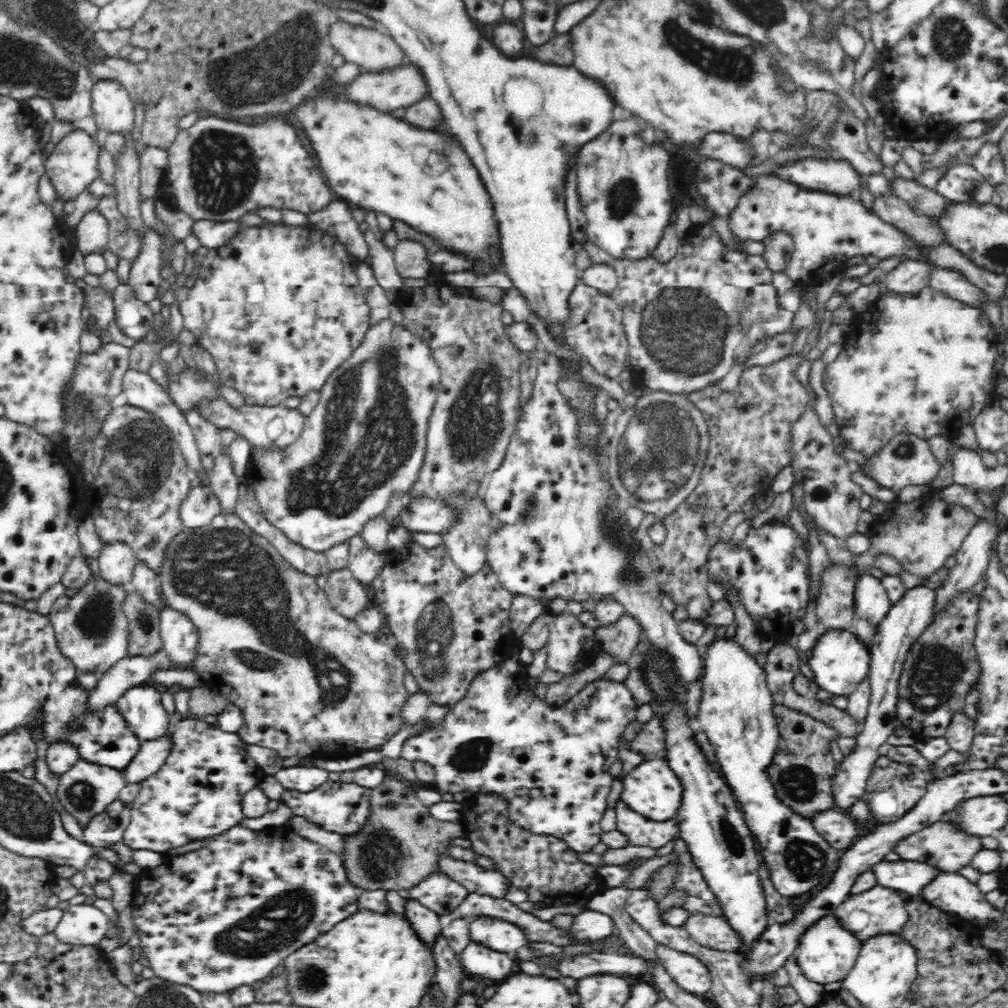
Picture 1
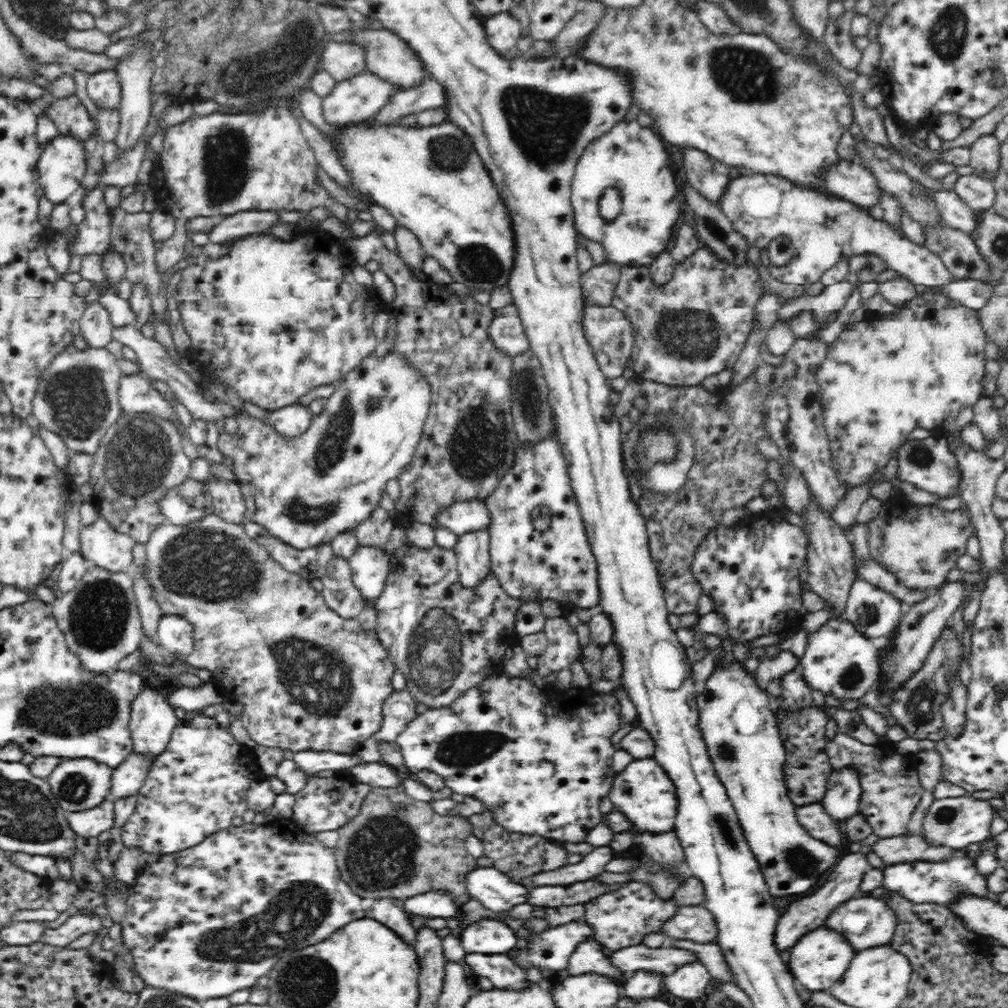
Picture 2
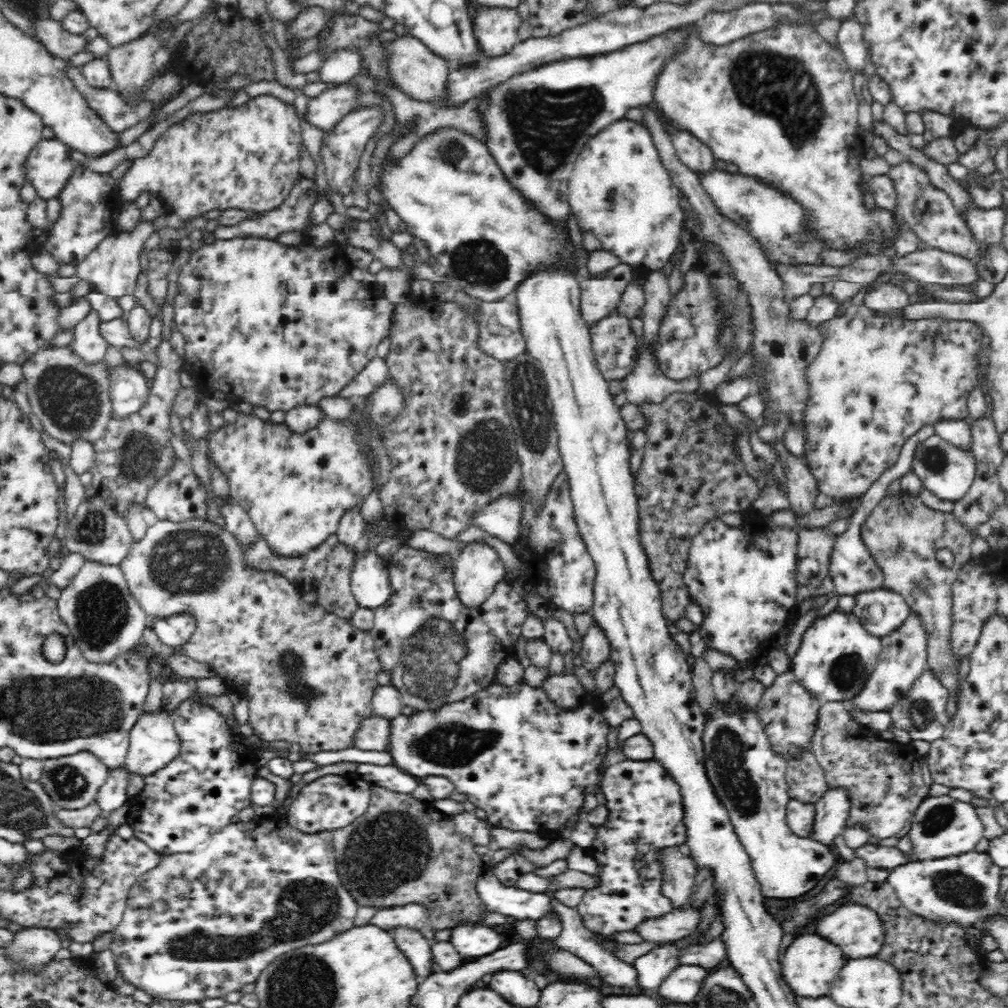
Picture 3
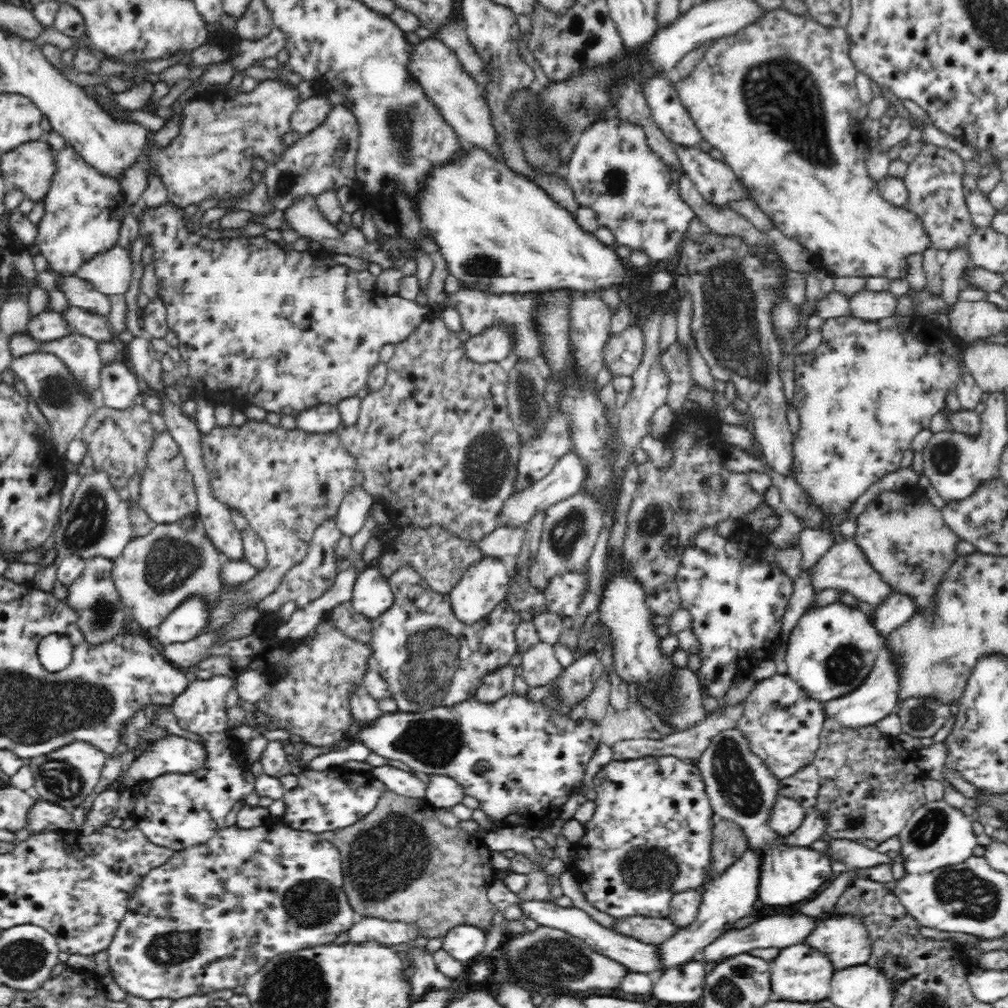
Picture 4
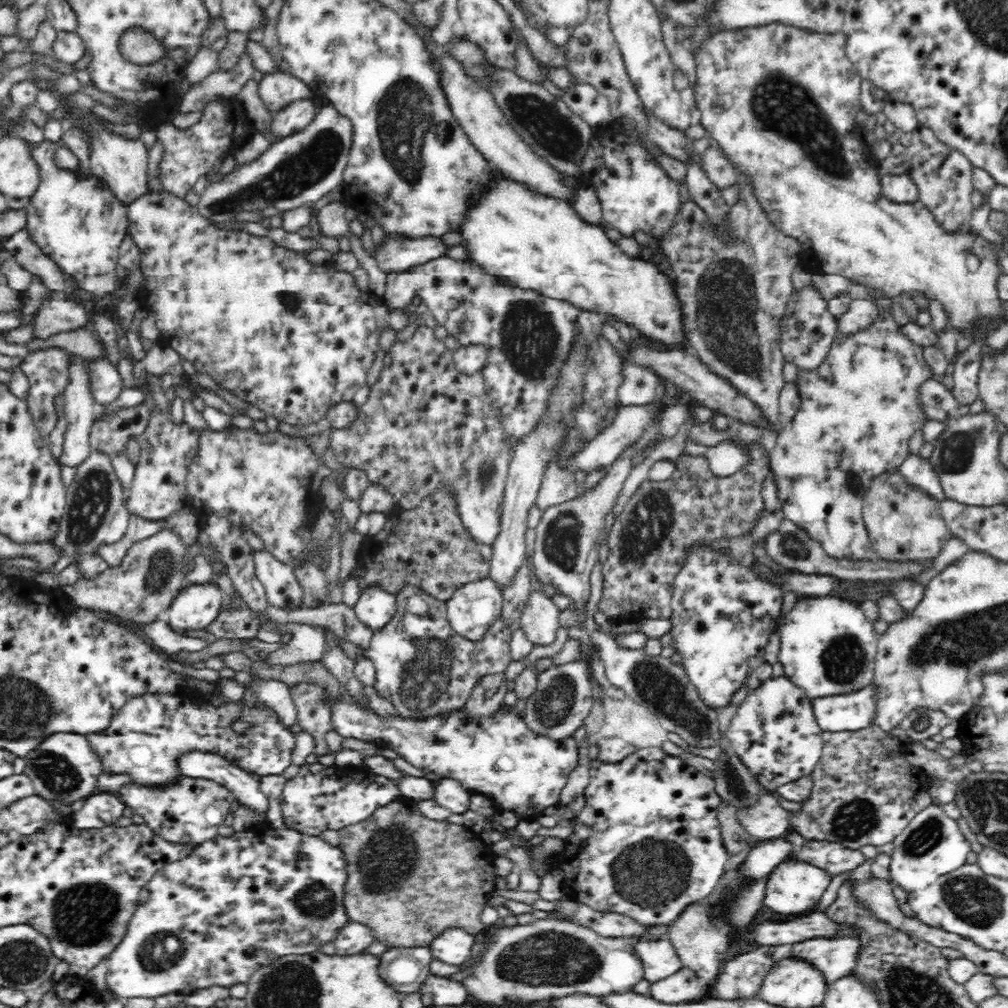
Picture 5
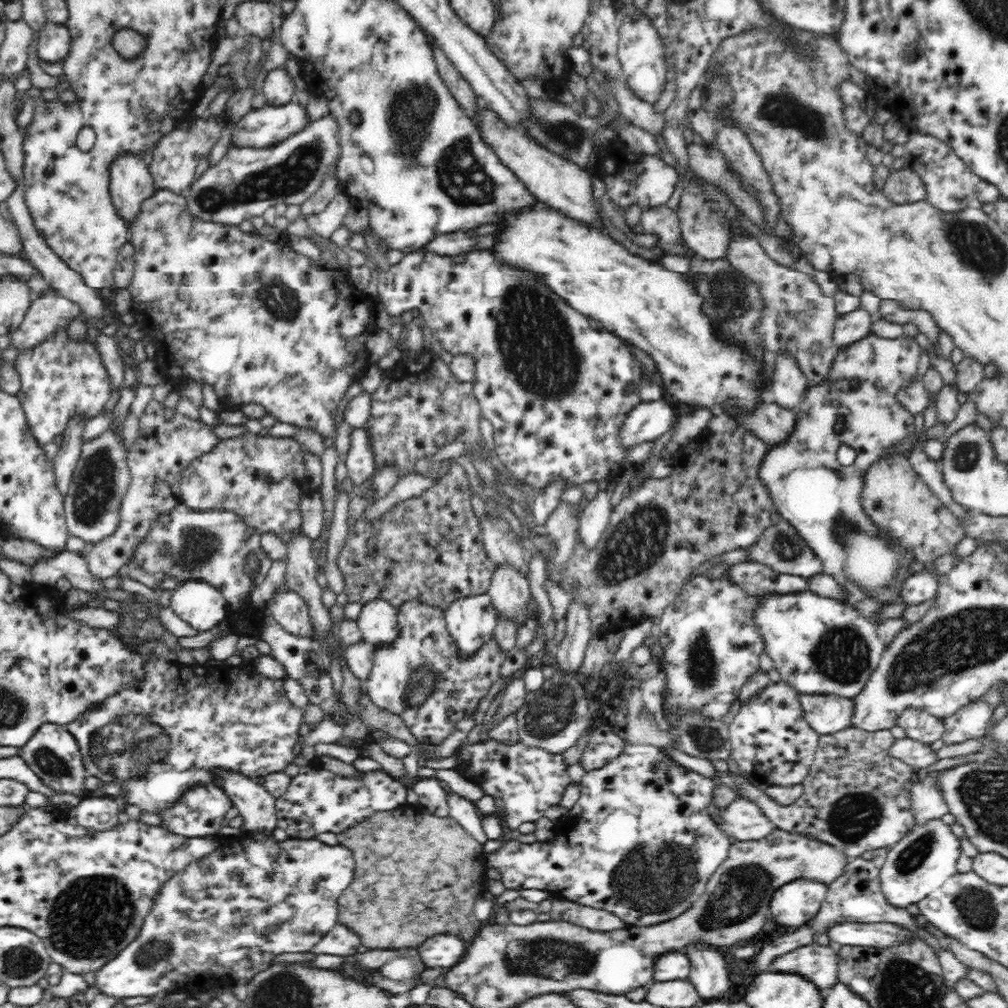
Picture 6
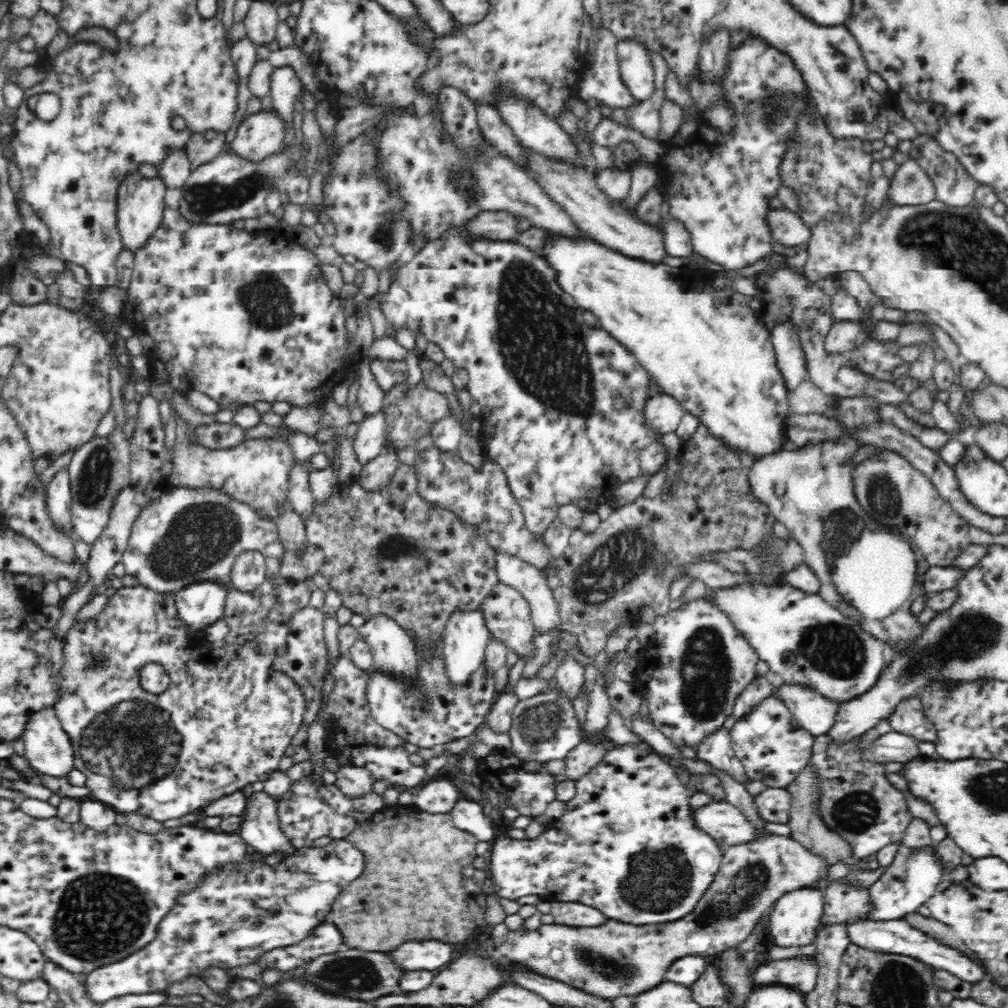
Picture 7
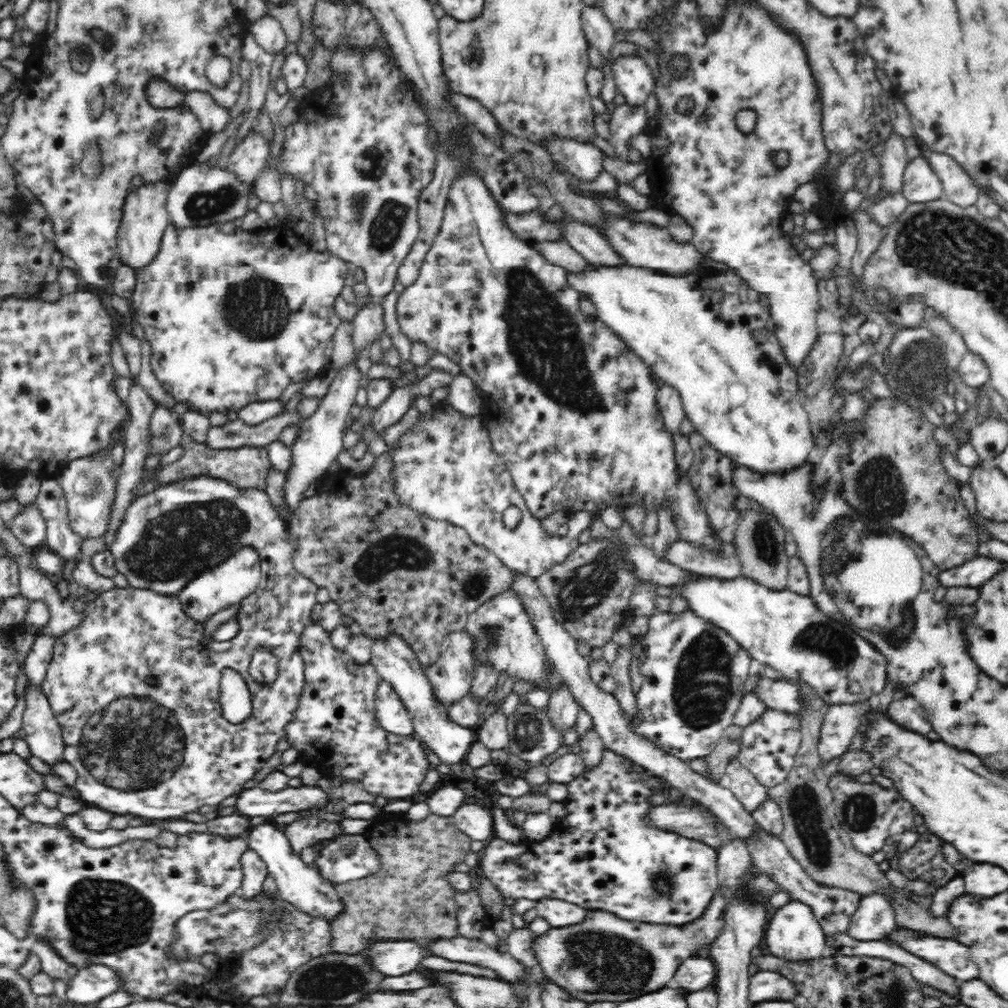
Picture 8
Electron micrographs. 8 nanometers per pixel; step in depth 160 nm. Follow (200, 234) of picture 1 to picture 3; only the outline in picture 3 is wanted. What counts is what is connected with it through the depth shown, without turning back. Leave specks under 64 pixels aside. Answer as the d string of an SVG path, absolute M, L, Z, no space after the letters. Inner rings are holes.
M303 178L294 186L294 190L290 192L290 196L284 200L284 202L275 208L274 210L266 212L256 212L252 216L248 216L246 220L242 220L233 224L232 226L220 225L214 232L210 233L208 238L214 238L216 240L234 240L234 238L273 238L276 239L283 232L300 230L305 234L308 230L308 212L310 207L317 200L317 188L314 181L308 178Z

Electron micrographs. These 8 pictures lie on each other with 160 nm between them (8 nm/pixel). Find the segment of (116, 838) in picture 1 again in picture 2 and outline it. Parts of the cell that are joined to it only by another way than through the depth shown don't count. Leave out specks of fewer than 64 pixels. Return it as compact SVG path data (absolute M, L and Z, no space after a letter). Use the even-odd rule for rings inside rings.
M112 799L91 809L67 814L72 830L80 838L98 838L102 832L113 832L116 824L116 807Z

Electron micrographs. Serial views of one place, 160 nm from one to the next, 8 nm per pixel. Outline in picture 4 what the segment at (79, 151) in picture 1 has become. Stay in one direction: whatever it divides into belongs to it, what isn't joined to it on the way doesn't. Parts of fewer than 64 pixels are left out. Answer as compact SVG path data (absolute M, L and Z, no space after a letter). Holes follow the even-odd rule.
M45 140L27 142L3 156L2 171L12 187L22 190L25 197L35 202L42 200L50 192L58 170L55 158L56 155Z

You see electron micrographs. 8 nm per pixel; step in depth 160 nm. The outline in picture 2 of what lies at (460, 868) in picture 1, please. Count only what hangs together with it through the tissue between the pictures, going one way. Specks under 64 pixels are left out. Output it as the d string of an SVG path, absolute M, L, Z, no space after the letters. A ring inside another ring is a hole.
M493 866L476 867L463 876L468 895L493 912L526 903L528 890Z

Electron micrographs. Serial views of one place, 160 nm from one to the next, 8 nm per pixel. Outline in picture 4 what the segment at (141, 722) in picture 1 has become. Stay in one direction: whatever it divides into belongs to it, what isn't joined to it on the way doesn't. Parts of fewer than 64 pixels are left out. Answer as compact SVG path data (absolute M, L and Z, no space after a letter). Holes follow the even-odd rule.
M168 732L152 739L137 753L134 761L130 762L128 770L121 775L120 782L122 782L126 788L135 788L142 782L150 781L163 774L191 771L202 766L204 759L205 750L201 747L200 743Z

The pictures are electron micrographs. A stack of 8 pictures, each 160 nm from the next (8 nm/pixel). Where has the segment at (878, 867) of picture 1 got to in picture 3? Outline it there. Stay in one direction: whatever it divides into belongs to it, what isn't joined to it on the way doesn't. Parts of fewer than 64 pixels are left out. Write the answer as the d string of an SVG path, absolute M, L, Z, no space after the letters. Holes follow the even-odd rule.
M974 850L951 857L904 863L891 869L886 881L908 911L926 919L974 927L992 914L1005 913L1003 898L999 896L1001 870L987 852Z

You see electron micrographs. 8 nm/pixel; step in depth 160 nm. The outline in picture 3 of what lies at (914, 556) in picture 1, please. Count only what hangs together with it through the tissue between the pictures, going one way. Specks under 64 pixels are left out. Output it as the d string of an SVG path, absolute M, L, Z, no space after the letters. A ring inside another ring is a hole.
M899 493L882 499L862 524L861 535L864 545L884 573L883 587L900 593L911 610L920 613L924 619L928 629L929 669L948 690L946 714L951 719L958 712L960 701L959 662L952 649L952 586L960 568L971 561L973 534L953 512L931 509L920 497ZM942 549L949 549L954 555L951 567L944 568L937 560L937 552Z

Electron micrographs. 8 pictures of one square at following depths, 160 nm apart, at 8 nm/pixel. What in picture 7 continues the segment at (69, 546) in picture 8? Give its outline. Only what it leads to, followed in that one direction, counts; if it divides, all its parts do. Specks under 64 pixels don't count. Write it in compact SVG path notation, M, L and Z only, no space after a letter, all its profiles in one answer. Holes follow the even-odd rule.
M60 468L46 486L46 507L56 526L71 533L71 479L69 468Z

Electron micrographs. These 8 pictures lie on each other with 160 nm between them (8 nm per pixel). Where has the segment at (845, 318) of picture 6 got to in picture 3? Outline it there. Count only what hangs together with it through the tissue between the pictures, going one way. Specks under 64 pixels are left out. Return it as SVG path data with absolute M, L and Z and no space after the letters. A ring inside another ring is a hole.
M880 283L870 289L864 296L864 304L874 312L886 312L904 308L908 301L908 294L895 283Z

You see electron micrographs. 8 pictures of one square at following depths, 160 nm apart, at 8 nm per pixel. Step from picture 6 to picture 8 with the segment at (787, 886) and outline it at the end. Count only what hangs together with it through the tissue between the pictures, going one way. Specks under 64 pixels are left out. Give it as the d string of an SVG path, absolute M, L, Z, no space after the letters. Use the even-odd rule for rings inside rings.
M799 899L791 900L782 908L776 908L774 916L766 926L765 938L769 954L785 960L822 958L826 949L824 932L814 911L807 903L801 902Z

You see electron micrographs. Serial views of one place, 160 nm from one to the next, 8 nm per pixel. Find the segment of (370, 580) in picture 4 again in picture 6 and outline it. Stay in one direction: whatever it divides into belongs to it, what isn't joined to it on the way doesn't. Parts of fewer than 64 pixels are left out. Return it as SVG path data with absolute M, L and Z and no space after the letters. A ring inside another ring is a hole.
M384 598L368 599L357 623L366 643L376 647L390 642L397 635L397 608Z

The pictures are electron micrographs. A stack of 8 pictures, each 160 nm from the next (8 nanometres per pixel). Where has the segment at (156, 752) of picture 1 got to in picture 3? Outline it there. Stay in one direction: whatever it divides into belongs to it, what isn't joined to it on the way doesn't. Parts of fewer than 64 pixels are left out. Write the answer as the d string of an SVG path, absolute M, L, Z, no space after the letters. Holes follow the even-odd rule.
M122 767L109 769L107 781L100 787L96 802L100 805L102 816L105 818L114 809L120 808L128 799L128 786L132 771Z

